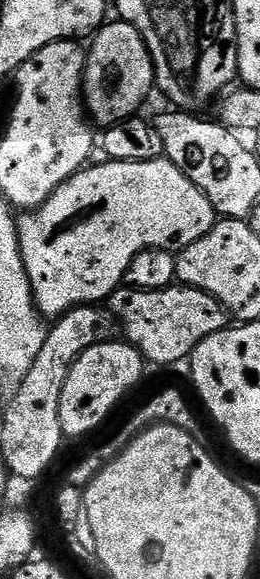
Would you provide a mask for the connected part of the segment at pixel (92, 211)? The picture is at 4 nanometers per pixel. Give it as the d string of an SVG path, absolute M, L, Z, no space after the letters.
M167 158L151 160L150 162L108 160L103 163L93 163L91 166L81 168L79 172L75 172L65 184L58 186L58 190L54 190L54 194L50 194L50 198L46 198L46 202L41 208L25 211L19 217L16 225L16 233L20 239L22 262L26 266L26 274L32 283L32 297L36 299L36 309L45 318L59 318L64 313L69 312L71 308L96 306L107 301L108 297L124 284L126 270L130 270L130 262L138 254L142 254L151 248L179 254L186 246L198 242L198 238L202 238L202 234L206 234L216 225L218 217L210 198L206 198L206 194L202 194L202 190L198 190L198 186L194 186L194 182L190 182L190 178L186 178L186 174L182 174L182 170L178 170L178 166L171 164Z

